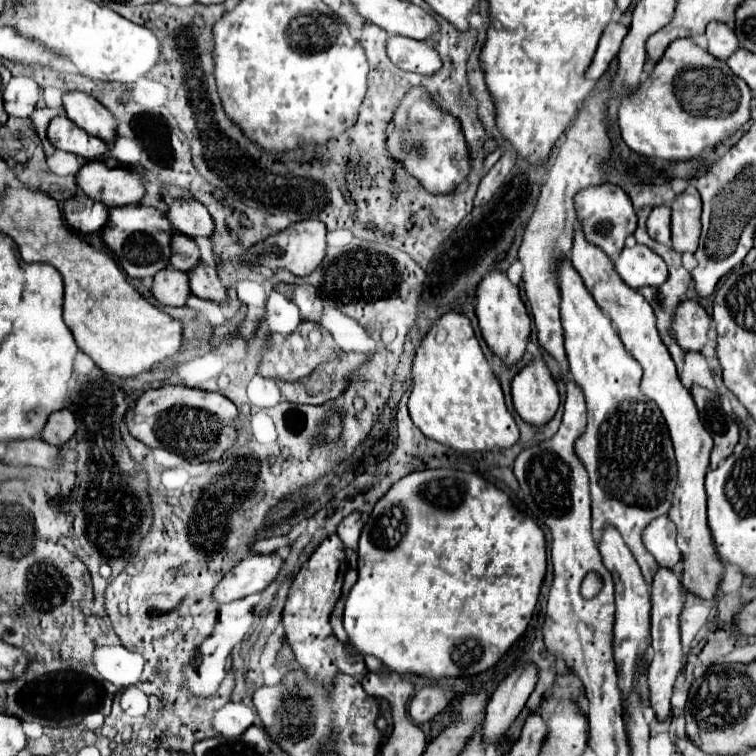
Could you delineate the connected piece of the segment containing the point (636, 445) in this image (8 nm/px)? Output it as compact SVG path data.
M569 259L559 265L559 287L569 373L581 387L587 403L587 425L575 441L575 455L591 481L593 539L599 543L605 527L613 525L635 555L647 585L651 585L659 563L645 549L641 533L653 519L667 515L673 501L677 461L671 437L659 407L649 399L645 401L645 395L639 391L641 365L625 351L611 319L597 307Z

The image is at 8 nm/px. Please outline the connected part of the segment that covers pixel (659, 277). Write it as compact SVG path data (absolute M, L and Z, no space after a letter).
M645 245L625 247L617 257L613 257L615 271L633 289L643 285L661 285L667 279L665 261Z

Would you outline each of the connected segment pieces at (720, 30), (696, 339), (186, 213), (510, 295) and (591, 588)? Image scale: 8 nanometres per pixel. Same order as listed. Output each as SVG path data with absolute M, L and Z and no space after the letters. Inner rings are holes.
M709 23L705 35L707 35L707 51L711 55L717 55L717 59L727 59L739 47L733 29L729 29L723 23Z
M685 301L677 307L673 319L673 337L685 351L701 351L709 341L711 319L697 301Z
M193 199L173 201L167 211L167 217L181 235L189 235L191 239L211 237L215 231L215 223L209 211L199 201Z
M489 269L477 285L475 301L475 315L479 319L479 329L485 343L505 365L515 365L523 357L531 333L531 319L527 315L525 303L521 301L517 285L513 285L507 273L503 273L501 269Z
M589 573L587 577L585 577L585 581L583 581L583 587L581 587L581 593L583 593L583 597L593 597L593 595L597 595L599 593L599 589L601 589L601 579L595 575L595 573Z

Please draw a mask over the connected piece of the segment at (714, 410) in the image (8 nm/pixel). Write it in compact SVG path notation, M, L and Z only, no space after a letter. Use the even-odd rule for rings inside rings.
M693 385L689 391L697 405L703 427L713 437L713 451L711 451L711 463L709 463L709 469L713 469L733 453L733 447L739 441L739 427L723 411L717 393L713 393L701 385Z

